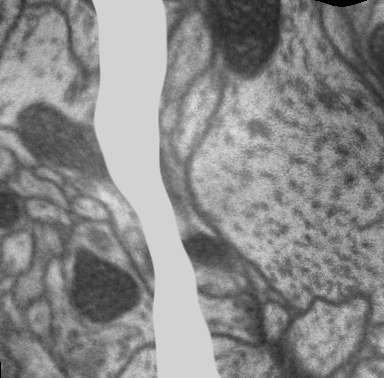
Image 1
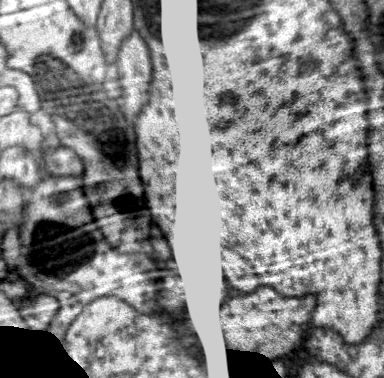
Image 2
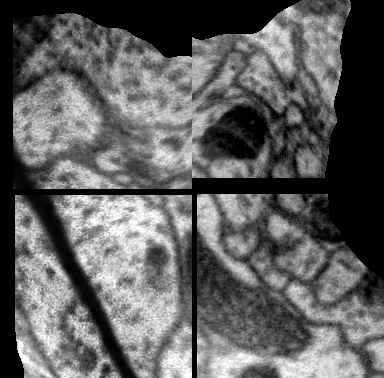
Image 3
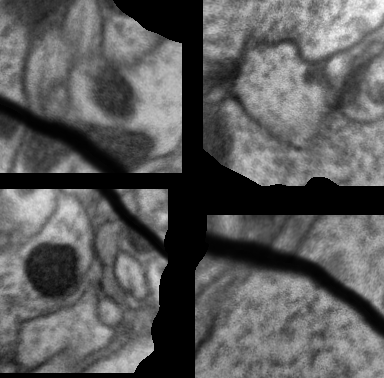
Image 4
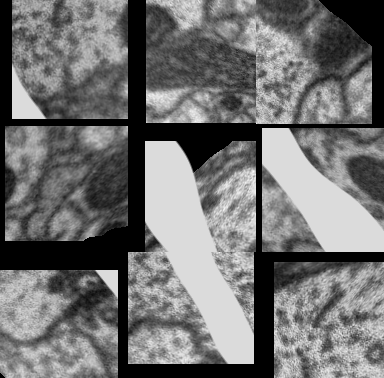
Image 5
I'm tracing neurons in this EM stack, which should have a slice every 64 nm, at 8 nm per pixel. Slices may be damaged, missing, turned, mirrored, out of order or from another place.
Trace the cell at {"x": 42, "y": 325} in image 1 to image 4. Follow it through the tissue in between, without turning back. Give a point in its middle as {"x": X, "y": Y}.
{"x": 109, "y": 312}

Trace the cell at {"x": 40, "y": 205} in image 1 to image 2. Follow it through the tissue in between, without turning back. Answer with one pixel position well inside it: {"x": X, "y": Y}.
{"x": 13, "y": 162}

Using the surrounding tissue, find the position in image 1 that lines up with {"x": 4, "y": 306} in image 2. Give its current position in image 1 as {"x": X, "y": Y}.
{"x": 46, "y": 362}

